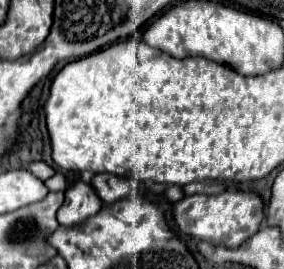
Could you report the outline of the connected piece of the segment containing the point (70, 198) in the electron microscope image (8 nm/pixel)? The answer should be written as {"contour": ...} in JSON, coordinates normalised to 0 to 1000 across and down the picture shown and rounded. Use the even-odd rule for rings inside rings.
{"contour":[[[271,673],[229,710],[229,747],[201,784],[201,822],[215,836],[257,844],[320,807],[327,792],[342,792],[349,777],[356,777],[356,740],[342,732],[327,688]]]}

